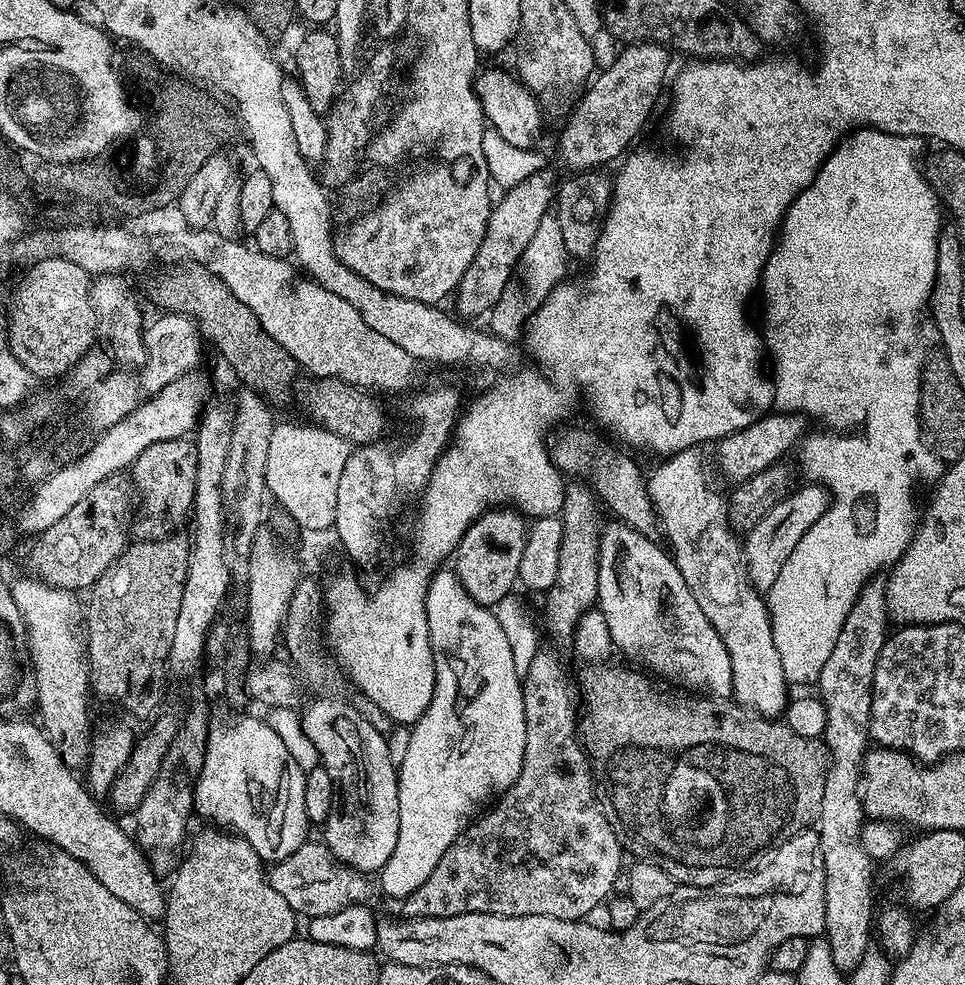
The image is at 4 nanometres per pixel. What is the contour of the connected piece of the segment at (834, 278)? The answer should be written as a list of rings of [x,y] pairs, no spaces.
[[[862,128],[851,133],[850,139],[847,142],[841,143],[836,151],[829,156],[828,161],[820,167],[820,173],[814,178],[814,182],[805,192],[797,196],[796,201],[788,207],[788,212],[784,215],[784,222],[778,229],[778,235],[774,241],[772,253],[768,256],[768,261],[764,267],[764,274],[762,277],[762,292],[764,288],[764,328],[762,324],[762,339],[766,345],[767,355],[770,357],[770,380],[774,385],[774,404],[779,411],[794,412],[803,414],[805,417],[820,420],[821,428],[816,428],[807,433],[801,439],[798,445],[798,453],[800,452],[800,468],[808,475],[809,481],[815,482],[822,488],[828,490],[830,503],[826,514],[822,514],[822,518],[818,518],[818,522],[814,522],[814,526],[810,526],[810,530],[806,530],[806,534],[798,542],[798,546],[794,546],[794,554],[790,554],[790,558],[786,562],[786,566],[782,566],[782,570],[778,574],[778,582],[774,582],[772,591],[767,593],[766,603],[770,609],[772,618],[772,633],[774,634],[774,646],[778,646],[778,658],[782,658],[782,670],[786,674],[789,685],[796,686],[796,684],[810,684],[815,685],[819,678],[819,671],[826,663],[826,658],[829,658],[832,649],[834,649],[834,642],[838,639],[839,631],[842,630],[843,623],[846,622],[847,615],[856,601],[861,588],[868,583],[869,579],[881,570],[887,569],[889,566],[899,560],[900,555],[908,549],[908,543],[912,540],[914,531],[914,520],[912,524],[912,487],[915,486],[919,480],[935,481],[942,472],[942,462],[928,447],[928,441],[924,439],[924,434],[920,426],[920,379],[922,378],[922,370],[924,363],[927,362],[930,353],[939,345],[940,335],[936,329],[936,323],[932,320],[932,314],[928,310],[928,299],[932,293],[934,286],[934,274],[936,273],[936,259],[938,258],[938,242],[940,241],[940,234],[942,225],[940,225],[940,208],[942,212],[942,200],[937,196],[935,188],[932,187],[929,177],[920,173],[920,168],[916,165],[916,155],[920,152],[921,141],[914,136],[895,136],[894,134],[886,134],[879,132],[877,128]]]

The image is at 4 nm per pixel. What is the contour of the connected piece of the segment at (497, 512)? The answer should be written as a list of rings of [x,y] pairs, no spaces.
[[[497,506],[484,512],[462,534],[454,553],[454,571],[460,585],[474,598],[474,602],[495,606],[513,591],[512,583],[519,581],[518,562],[522,562],[522,546],[526,546],[528,524],[519,511]]]

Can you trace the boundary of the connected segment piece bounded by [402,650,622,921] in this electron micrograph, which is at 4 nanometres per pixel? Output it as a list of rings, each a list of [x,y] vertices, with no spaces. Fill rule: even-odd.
[[[544,650],[537,651],[536,657],[530,662],[530,670],[522,673],[522,683],[524,686],[524,702],[525,702],[525,720],[526,720],[526,750],[525,757],[522,758],[522,770],[518,774],[518,778],[514,782],[514,786],[510,786],[508,791],[503,796],[495,801],[494,806],[489,807],[479,818],[469,824],[468,829],[452,843],[450,850],[446,850],[446,854],[442,854],[442,858],[438,862],[438,866],[434,866],[434,874],[430,874],[430,878],[426,878],[426,882],[422,882],[422,886],[418,886],[418,890],[414,890],[414,894],[407,896],[402,902],[404,908],[403,915],[411,918],[413,916],[421,916],[422,918],[450,918],[458,914],[466,914],[467,912],[481,912],[482,914],[502,914],[503,916],[529,916],[530,914],[538,914],[539,916],[549,916],[550,918],[562,918],[563,920],[579,920],[583,921],[596,907],[603,905],[605,901],[613,895],[613,888],[615,880],[622,875],[622,864],[620,868],[620,852],[622,853],[622,845],[618,837],[615,836],[614,830],[611,829],[610,822],[608,821],[608,813],[604,811],[601,801],[598,799],[597,789],[594,787],[594,773],[592,765],[588,762],[588,755],[584,753],[584,746],[580,743],[578,735],[578,688],[572,680],[568,677],[568,668],[560,661],[560,656],[556,652],[544,652]]]

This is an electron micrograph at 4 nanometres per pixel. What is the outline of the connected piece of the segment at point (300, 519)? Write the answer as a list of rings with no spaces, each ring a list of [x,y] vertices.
[[[281,421],[275,423],[270,434],[266,457],[265,484],[267,493],[271,497],[274,496],[274,502],[286,509],[303,531],[321,534],[324,529],[333,527],[336,523],[338,483],[342,478],[343,467],[346,466],[352,445],[340,435],[327,431],[319,425],[305,425]]]

